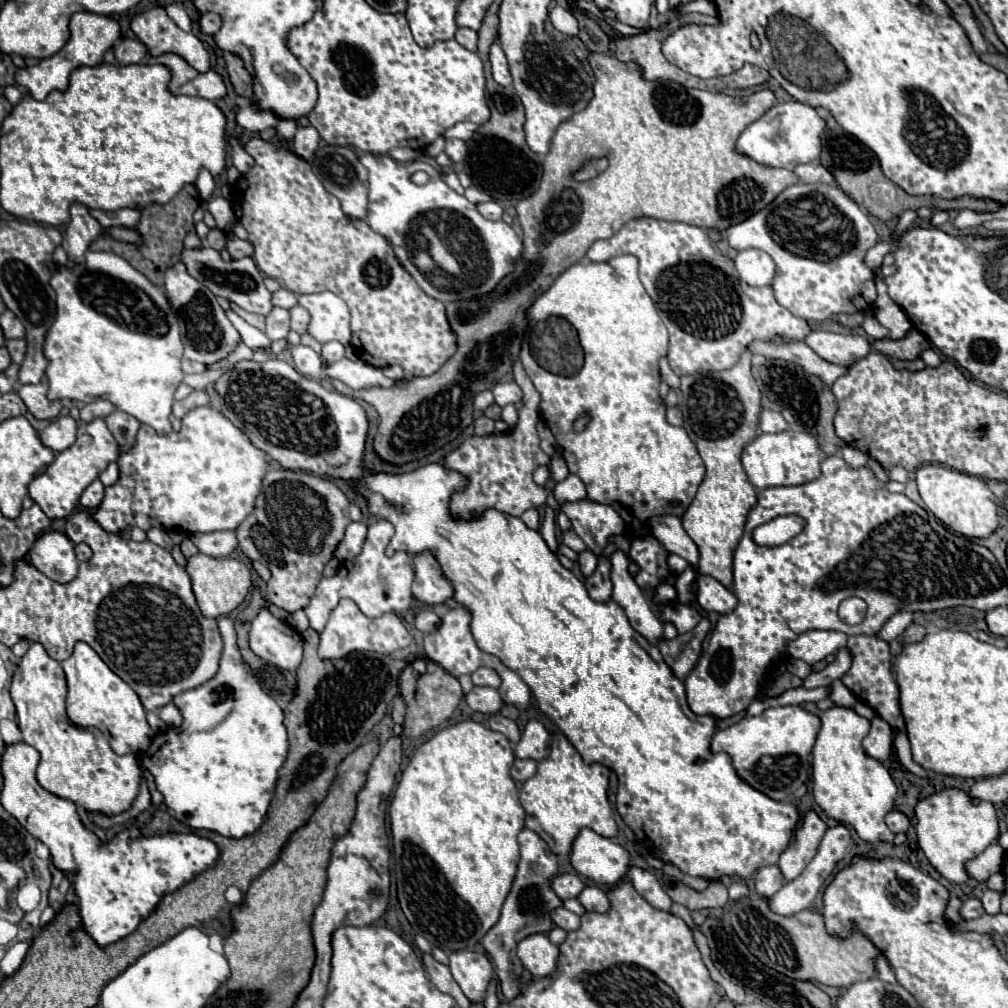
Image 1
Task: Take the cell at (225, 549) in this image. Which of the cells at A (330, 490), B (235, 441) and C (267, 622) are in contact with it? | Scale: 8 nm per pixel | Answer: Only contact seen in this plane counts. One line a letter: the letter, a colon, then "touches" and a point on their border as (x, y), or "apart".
A: touches (236, 539)
B: touches (205, 532)
C: apart

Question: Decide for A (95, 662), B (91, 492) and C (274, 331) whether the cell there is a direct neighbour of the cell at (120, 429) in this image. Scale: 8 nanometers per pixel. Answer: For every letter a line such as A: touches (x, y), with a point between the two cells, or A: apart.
A: apart
B: apart
C: apart

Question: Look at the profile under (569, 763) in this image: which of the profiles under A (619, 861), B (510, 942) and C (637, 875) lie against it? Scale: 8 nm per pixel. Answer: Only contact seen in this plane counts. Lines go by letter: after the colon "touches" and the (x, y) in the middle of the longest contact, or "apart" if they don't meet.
A: touches (594, 831)
B: touches (543, 839)
C: apart

